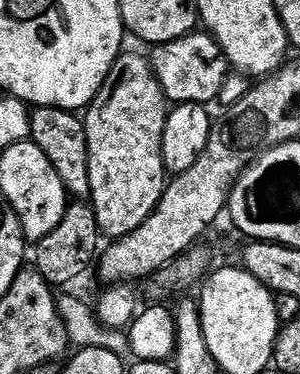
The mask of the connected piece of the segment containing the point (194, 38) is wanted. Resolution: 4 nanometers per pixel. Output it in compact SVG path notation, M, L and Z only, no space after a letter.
M194 32L174 42L163 42L152 47L151 61L166 99L173 104L216 103L225 87L231 67L221 45L208 32Z

